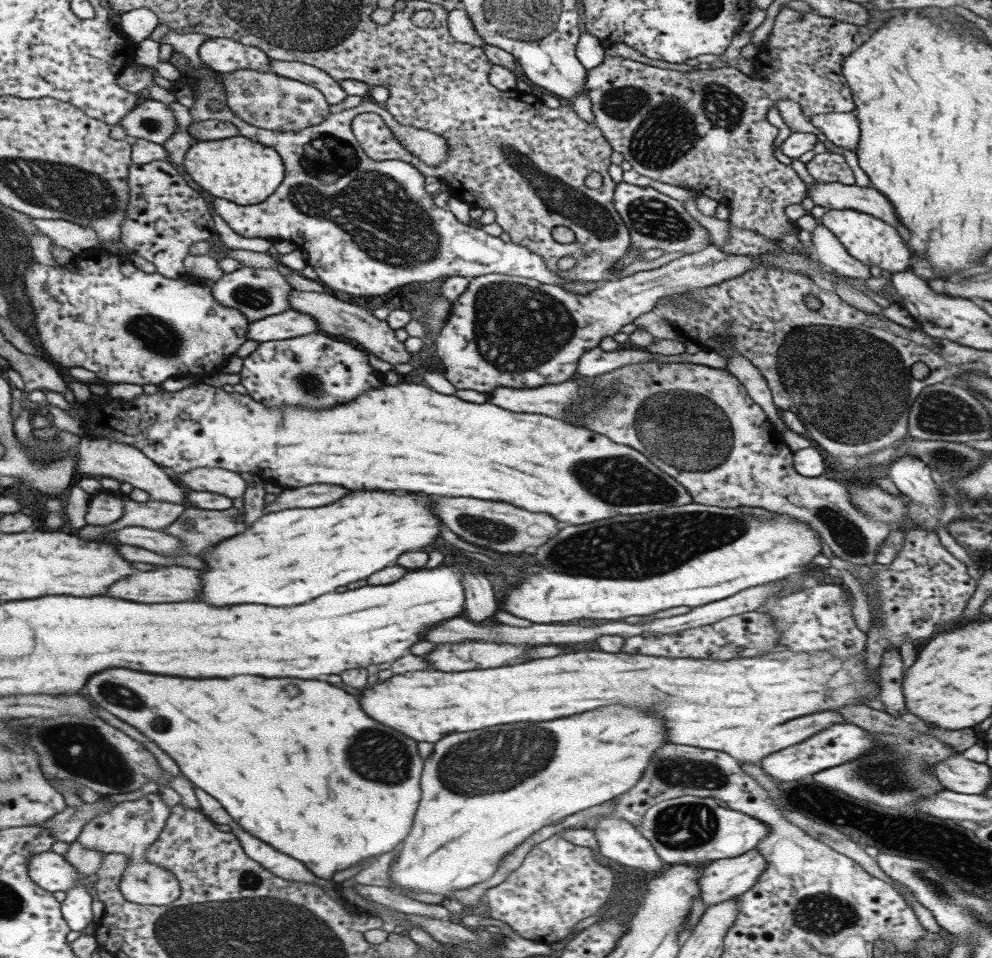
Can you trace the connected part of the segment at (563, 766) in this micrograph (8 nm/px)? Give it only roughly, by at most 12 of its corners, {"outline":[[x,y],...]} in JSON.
{"outline":[[614,704],[457,732],[393,891],[444,900],[619,797],[664,738]]}

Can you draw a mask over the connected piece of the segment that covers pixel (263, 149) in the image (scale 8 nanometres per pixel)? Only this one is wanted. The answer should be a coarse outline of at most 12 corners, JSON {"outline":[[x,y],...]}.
{"outline":[[238,135],[193,142],[183,165],[210,195],[272,195],[284,162]]}

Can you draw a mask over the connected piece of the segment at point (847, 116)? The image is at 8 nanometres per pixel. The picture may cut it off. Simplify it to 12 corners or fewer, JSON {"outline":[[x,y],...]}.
{"outline":[[852,113],[812,115],[807,120],[834,145],[856,152],[858,119]]}

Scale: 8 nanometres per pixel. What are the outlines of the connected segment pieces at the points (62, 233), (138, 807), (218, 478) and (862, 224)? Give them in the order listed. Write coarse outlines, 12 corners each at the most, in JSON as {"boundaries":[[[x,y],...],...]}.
{"boundaries":[[[32,218],[52,244],[75,254],[100,246],[90,226]],[[158,792],[116,803],[78,835],[88,850],[126,856],[127,902],[162,907],[177,877],[149,864],[171,808]],[[194,468],[175,480],[196,492],[228,498],[246,482],[224,468]],[[848,208],[818,222],[864,266],[908,271],[910,248],[884,220]]]}

